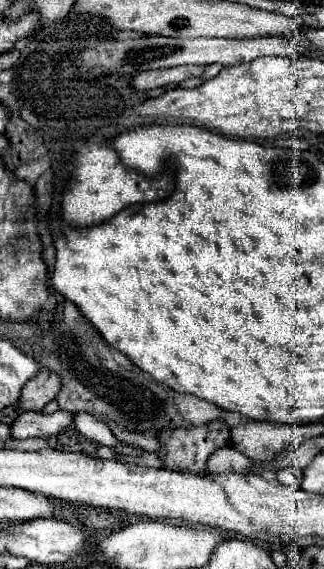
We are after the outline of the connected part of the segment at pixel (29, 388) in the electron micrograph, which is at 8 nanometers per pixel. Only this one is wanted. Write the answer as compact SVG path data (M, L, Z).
M40 368L38 374L26 382L26 386L22 388L22 396L20 396L20 404L22 410L42 410L50 400L54 400L58 396L62 388L62 378L58 376L58 372L50 372L48 368Z

